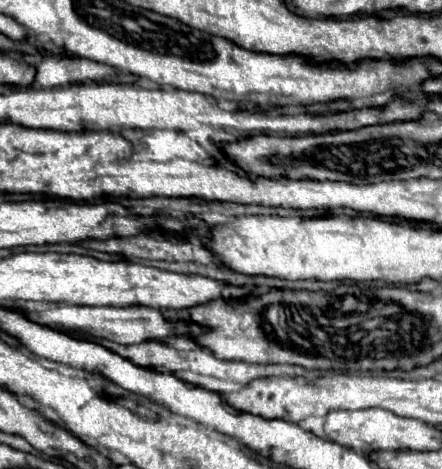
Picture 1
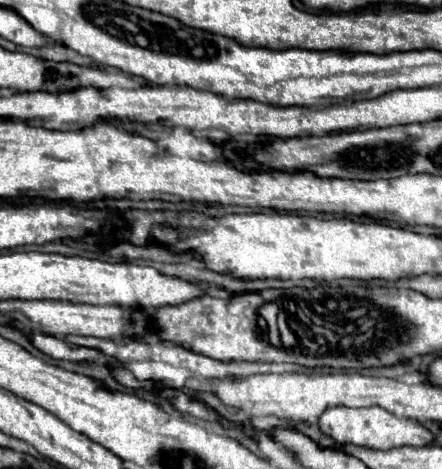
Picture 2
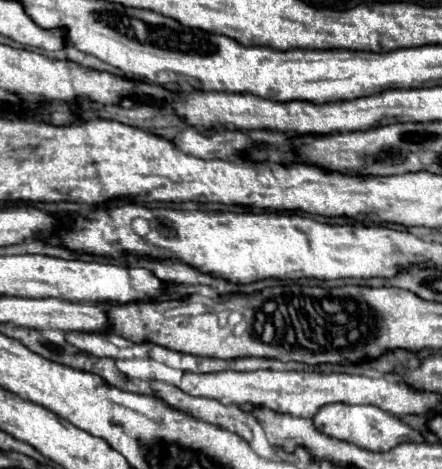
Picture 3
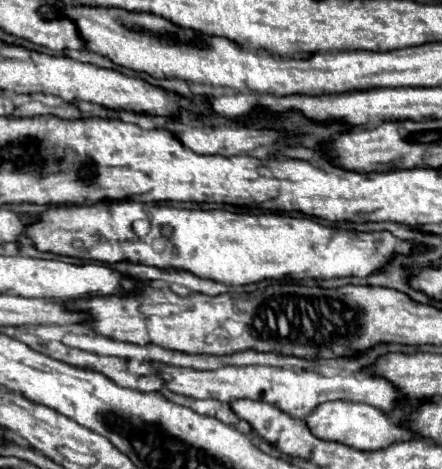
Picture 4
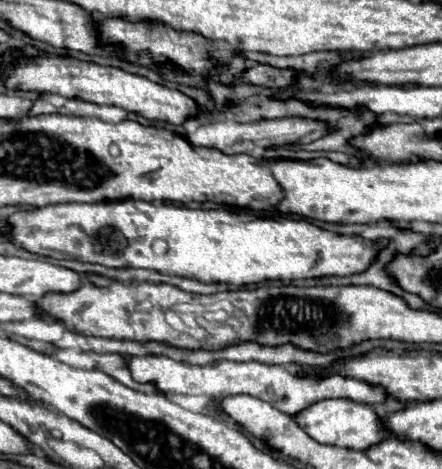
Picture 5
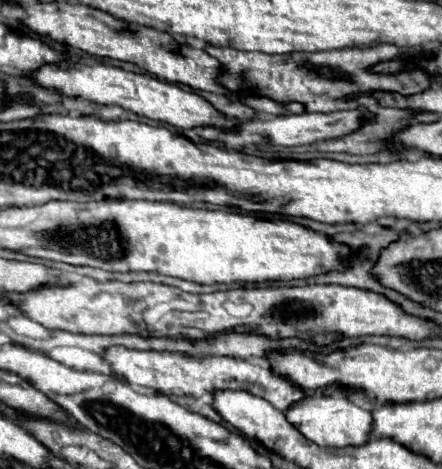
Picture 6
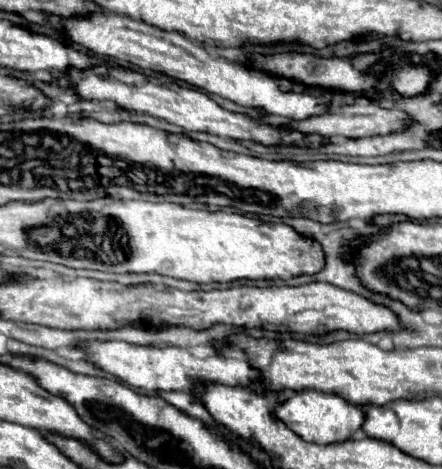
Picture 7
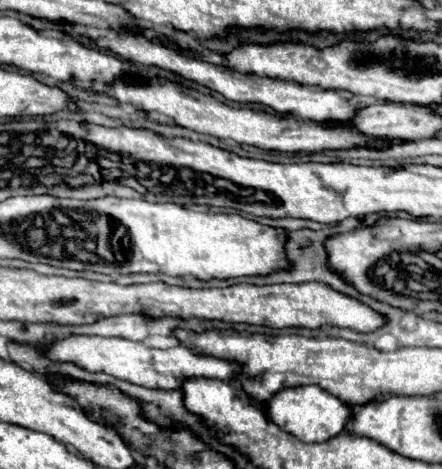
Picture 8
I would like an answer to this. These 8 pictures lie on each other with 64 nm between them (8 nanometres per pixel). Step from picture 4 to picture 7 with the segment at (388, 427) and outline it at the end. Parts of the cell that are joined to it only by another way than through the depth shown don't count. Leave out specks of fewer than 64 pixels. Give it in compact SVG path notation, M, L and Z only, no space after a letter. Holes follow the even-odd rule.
M316 390L296 392L296 396L290 396L284 402L276 404L274 412L276 416L280 416L280 420L284 420L284 424L288 424L288 428L292 428L292 432L296 432L302 440L308 440L314 444L344 442L352 438L352 434L358 432L364 422L364 412L358 406L348 404L344 398L336 394L326 394Z

